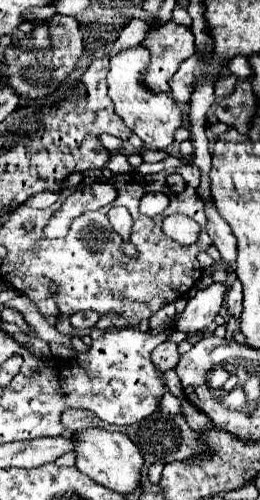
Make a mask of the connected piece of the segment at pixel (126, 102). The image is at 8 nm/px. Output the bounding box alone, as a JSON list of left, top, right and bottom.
[107,45,183,149]

